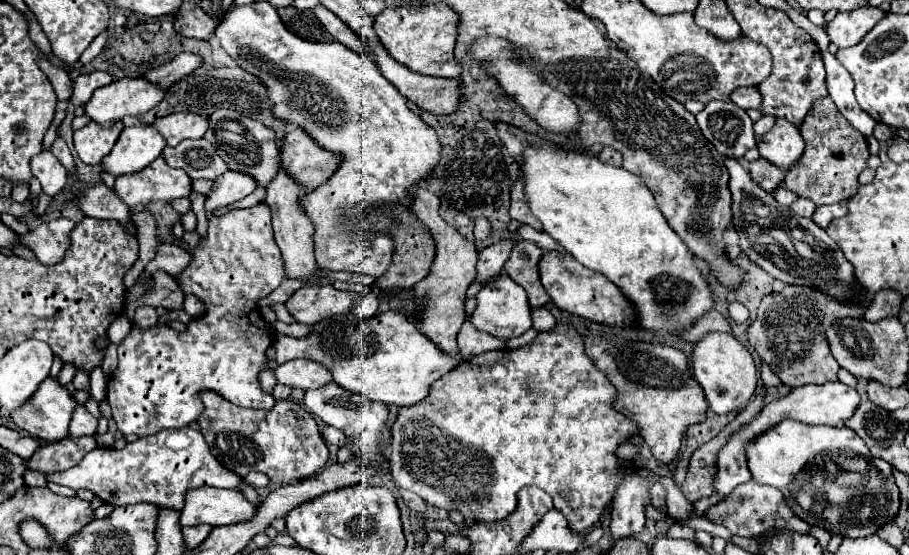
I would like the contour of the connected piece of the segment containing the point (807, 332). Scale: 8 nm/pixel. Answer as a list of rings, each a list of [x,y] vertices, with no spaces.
[[[785,286],[783,292],[763,298],[757,320],[747,330],[747,340],[751,346],[755,346],[761,362],[769,364],[783,384],[791,388],[805,384],[825,384],[829,380],[837,380],[839,370],[837,360],[831,356],[825,328],[837,318],[863,318],[865,310],[865,304],[841,304],[807,286]]]

